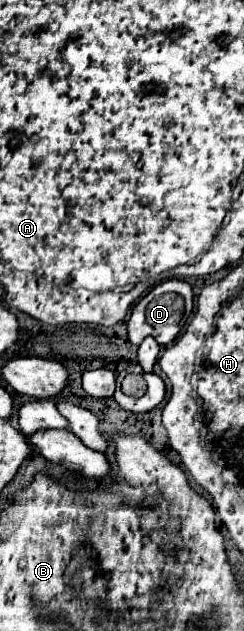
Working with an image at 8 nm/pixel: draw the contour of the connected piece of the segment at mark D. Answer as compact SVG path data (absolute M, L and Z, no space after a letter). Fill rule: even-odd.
M168 279L156 285L144 299L140 299L128 323L128 337L134 345L140 345L144 337L154 337L160 345L168 345L180 333L180 319L184 315L184 301L192 301L192 287L182 279Z

